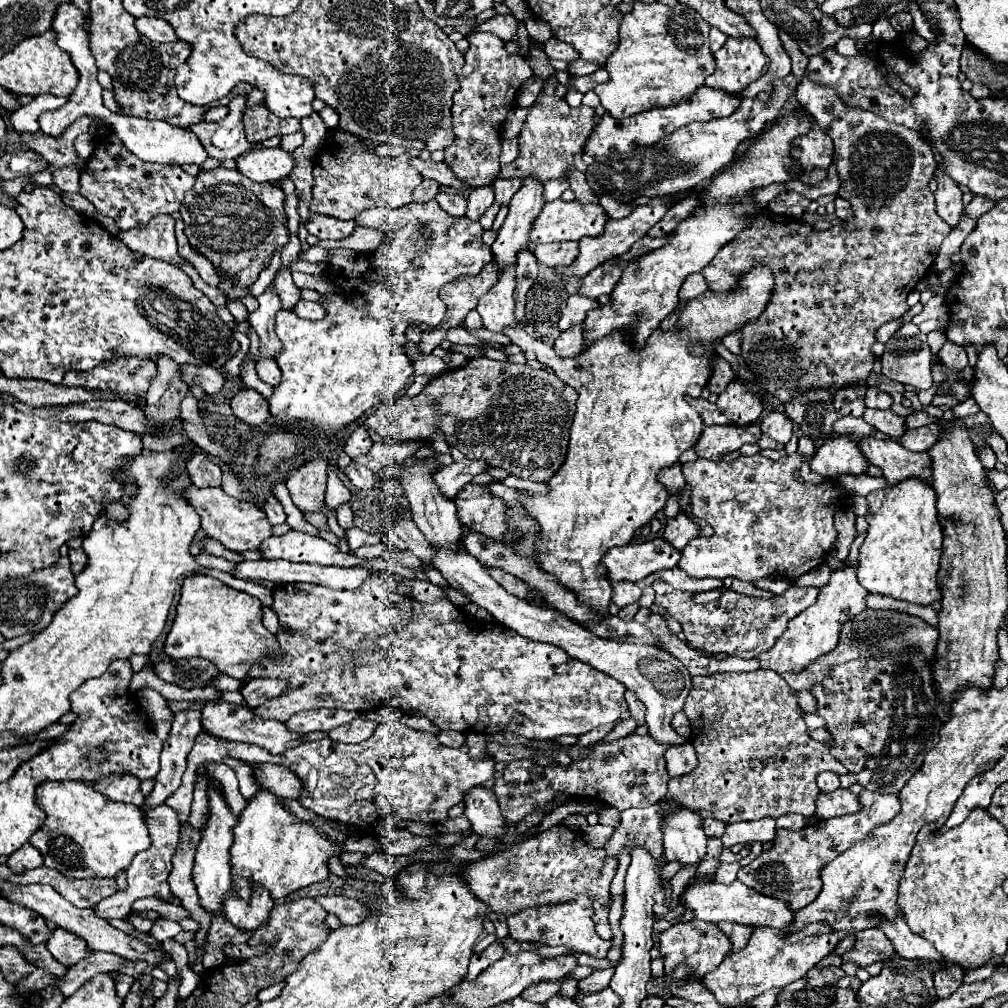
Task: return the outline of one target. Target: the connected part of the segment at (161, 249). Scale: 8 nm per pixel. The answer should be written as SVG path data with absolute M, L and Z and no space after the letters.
M158 215L148 227L140 227L140 231L118 231L118 239L130 249L180 267L188 261L178 253L174 223L172 215Z

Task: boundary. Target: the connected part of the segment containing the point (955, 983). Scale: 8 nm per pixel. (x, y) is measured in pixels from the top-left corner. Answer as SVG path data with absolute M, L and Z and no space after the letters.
M950 965L946 969L940 969L934 975L936 995L938 997L950 997L962 985L962 977L964 977L964 971L960 971L958 965Z

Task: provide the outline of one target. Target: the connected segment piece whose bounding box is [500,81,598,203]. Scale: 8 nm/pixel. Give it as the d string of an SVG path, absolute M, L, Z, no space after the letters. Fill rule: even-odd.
M550 81L544 83L544 95L536 103L536 107L530 109L528 119L520 131L520 155L510 165L504 165L500 171L500 177L526 177L532 173L534 178L545 184L552 179L568 175L570 189L576 193L576 201L580 203L598 203L598 197L592 193L592 189L586 183L586 177L574 166L574 153L582 149L586 137L590 135L594 125L594 109L582 105L578 109L572 109L564 99L554 97L554 85ZM538 167L538 169L536 169Z

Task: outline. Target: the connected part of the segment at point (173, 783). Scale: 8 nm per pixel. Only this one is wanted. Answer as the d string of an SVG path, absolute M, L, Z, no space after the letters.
M200 699L194 701L196 707L188 707L188 711L180 711L180 715L174 715L172 731L168 739L164 741L164 749L160 755L160 773L156 775L156 785L150 797L146 797L144 807L148 805L160 805L166 801L168 795L172 795L180 787L182 773L186 771L186 757L192 749L192 743L196 735L202 731L200 727Z

